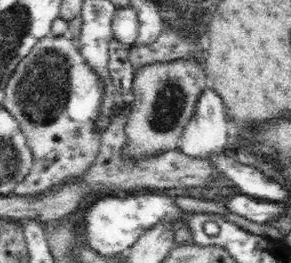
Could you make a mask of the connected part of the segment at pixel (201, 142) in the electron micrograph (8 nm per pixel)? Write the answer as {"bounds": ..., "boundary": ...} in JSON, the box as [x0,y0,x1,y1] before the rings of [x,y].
{"bounds":[176,85,227,159],"boundary":[[[209,85],[203,89],[196,103],[193,117],[185,125],[176,150],[191,159],[207,159],[225,152],[227,145],[227,115],[223,101]]]}

